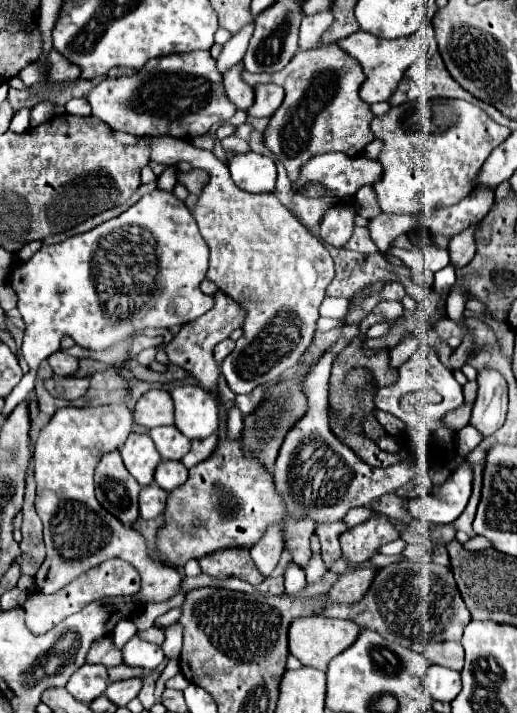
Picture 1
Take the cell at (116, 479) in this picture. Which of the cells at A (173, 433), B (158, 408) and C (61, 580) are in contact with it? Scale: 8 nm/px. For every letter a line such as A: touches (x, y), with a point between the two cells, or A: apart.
A: apart
B: apart
C: touches (96, 495)

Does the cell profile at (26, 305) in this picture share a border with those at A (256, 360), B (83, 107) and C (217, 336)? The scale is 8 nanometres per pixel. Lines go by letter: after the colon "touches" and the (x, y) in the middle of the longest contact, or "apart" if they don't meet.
A: touches (204, 240)
B: apart
C: touches (201, 314)

